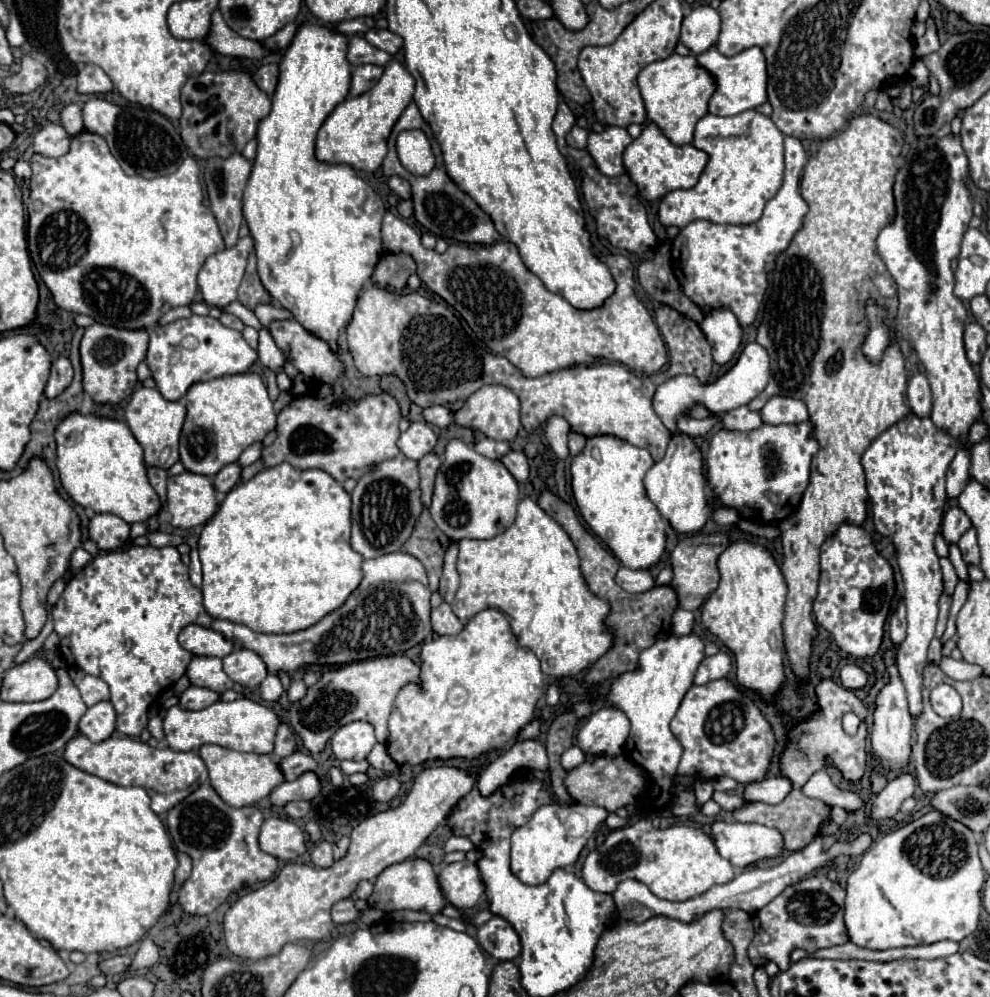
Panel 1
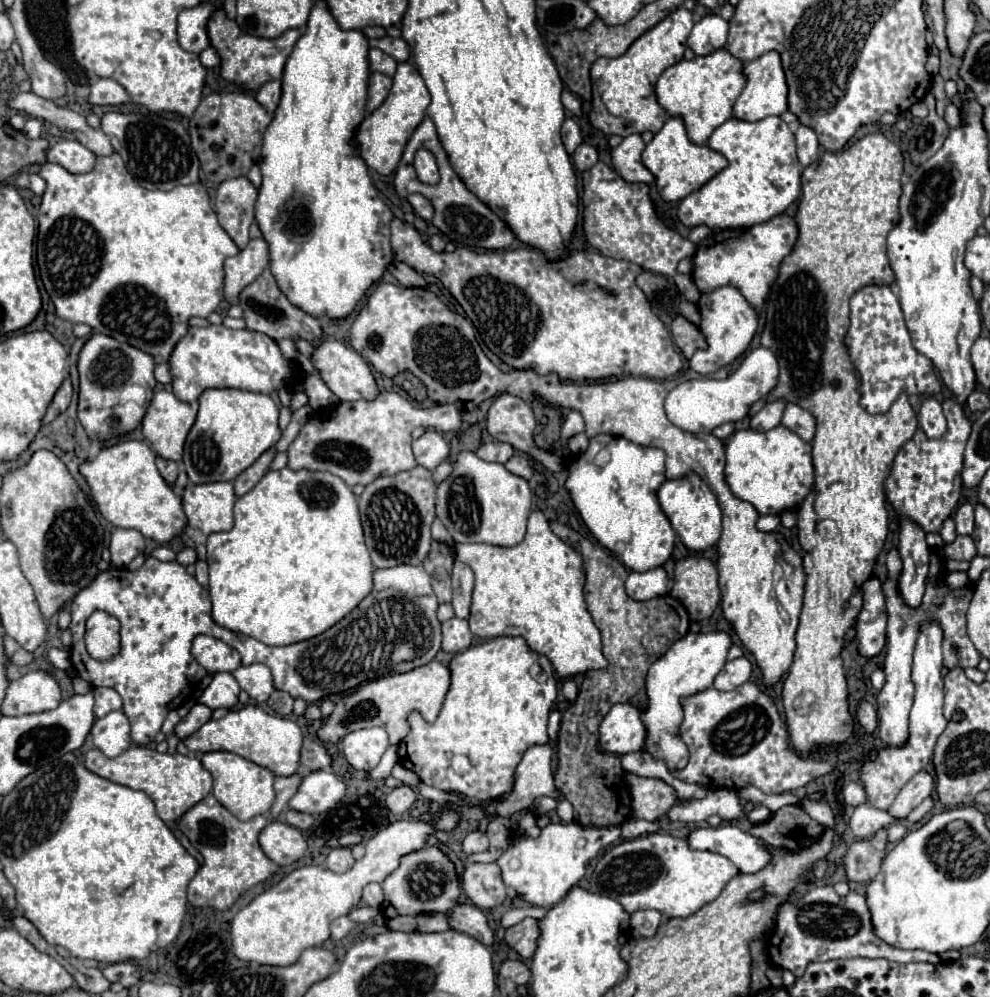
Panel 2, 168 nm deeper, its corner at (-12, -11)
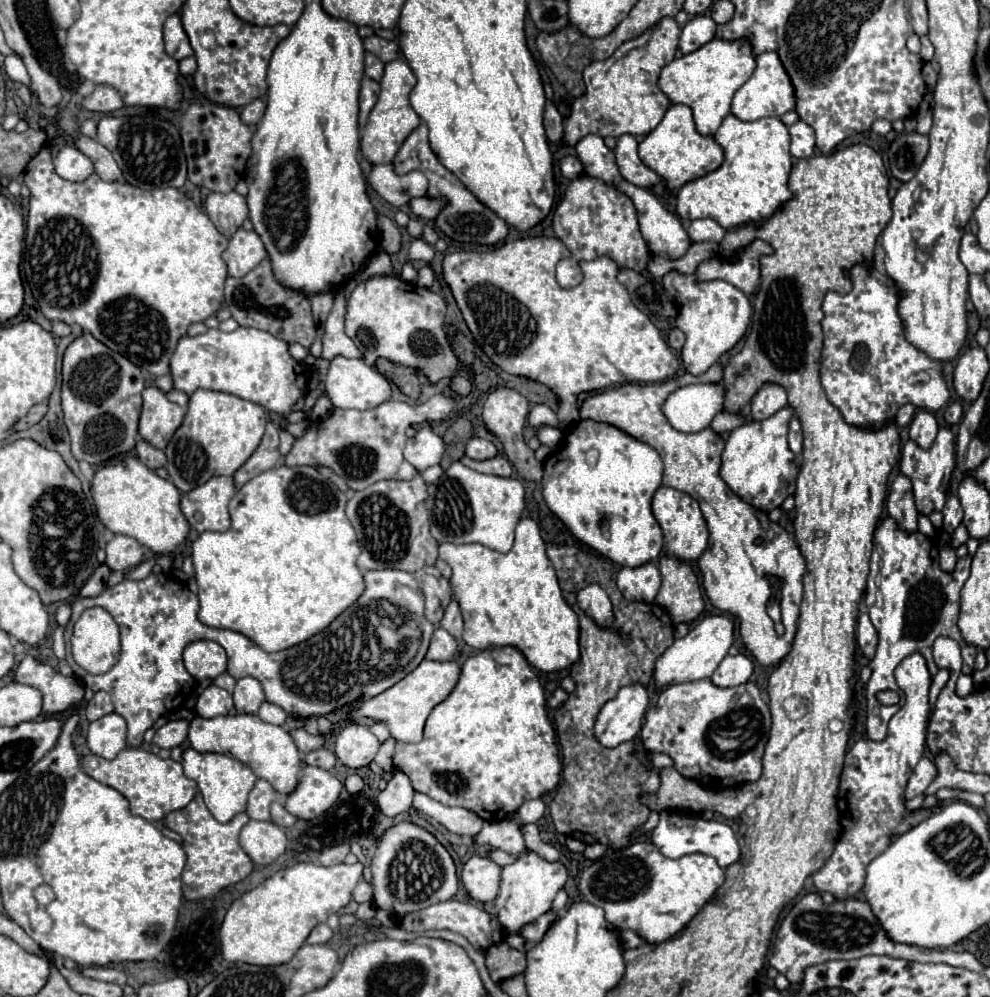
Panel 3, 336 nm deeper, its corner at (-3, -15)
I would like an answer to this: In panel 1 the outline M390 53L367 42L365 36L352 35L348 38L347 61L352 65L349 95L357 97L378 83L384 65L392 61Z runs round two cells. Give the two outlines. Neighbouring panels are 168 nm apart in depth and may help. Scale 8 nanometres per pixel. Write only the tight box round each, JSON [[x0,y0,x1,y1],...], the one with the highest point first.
[[346,35,393,67],[349,64,384,97]]

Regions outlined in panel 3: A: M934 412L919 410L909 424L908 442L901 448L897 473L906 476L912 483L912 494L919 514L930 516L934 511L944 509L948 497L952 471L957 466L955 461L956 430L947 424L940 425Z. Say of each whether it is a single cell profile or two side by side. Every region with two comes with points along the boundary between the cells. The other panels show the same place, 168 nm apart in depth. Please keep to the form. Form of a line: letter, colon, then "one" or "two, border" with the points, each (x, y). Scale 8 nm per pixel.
A: two, border (940, 425), (929, 447), (921, 447), (910, 439)

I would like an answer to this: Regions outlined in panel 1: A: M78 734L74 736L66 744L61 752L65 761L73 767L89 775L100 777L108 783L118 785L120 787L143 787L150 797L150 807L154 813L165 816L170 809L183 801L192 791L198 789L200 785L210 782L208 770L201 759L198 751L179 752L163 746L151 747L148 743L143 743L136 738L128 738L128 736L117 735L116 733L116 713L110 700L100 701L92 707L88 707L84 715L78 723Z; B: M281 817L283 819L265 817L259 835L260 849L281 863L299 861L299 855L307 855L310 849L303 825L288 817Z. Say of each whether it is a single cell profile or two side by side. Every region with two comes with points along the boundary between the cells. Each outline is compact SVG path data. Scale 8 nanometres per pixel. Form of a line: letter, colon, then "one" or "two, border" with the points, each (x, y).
A: two, border (79, 733), (84, 734), (94, 742), (115, 734)
B: one

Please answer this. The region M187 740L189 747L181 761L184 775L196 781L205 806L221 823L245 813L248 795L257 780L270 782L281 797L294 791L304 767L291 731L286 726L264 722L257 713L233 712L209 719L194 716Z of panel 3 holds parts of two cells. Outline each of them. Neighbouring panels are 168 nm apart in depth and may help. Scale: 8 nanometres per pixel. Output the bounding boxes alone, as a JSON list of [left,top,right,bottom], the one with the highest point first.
[[187,712,304,797],[181,747,259,823]]

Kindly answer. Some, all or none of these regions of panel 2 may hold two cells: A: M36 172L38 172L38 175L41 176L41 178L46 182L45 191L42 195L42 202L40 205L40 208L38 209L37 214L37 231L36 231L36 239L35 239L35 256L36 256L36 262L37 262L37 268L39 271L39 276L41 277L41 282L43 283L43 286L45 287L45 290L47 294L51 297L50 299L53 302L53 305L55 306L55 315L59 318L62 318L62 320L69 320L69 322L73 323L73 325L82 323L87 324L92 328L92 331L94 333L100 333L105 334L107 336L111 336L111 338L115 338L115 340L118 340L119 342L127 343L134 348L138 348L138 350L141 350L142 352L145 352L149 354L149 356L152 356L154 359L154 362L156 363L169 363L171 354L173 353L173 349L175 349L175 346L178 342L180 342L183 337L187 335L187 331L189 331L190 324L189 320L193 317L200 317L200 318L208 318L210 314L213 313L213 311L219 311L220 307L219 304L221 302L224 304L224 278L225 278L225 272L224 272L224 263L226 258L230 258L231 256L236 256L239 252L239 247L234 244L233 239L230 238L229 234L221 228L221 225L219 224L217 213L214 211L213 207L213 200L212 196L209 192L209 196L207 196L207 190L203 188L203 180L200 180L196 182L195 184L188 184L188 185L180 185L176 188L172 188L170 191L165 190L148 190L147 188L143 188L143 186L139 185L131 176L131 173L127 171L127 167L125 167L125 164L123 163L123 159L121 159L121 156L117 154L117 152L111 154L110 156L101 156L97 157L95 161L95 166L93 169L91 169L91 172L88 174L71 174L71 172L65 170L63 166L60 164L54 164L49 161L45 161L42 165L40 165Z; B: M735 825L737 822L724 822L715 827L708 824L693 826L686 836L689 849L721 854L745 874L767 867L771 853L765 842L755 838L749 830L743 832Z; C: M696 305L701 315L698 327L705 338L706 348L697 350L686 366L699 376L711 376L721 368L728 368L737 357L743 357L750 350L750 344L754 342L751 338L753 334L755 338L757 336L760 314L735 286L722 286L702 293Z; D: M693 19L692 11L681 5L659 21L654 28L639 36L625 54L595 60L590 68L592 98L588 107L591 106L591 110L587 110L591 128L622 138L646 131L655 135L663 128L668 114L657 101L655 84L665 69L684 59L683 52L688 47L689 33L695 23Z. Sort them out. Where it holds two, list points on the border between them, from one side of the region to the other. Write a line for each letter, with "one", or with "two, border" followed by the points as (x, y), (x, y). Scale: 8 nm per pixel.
A: one
B: one
C: one
D: one

